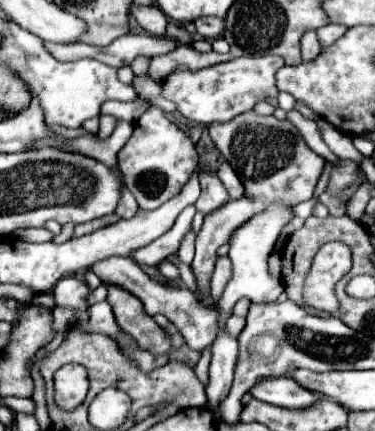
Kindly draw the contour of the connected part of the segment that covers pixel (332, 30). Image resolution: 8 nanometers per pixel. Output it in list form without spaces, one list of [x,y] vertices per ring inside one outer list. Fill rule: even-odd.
[[[326,24],[326,26],[318,28],[316,34],[318,34],[318,42],[320,42],[322,50],[328,48],[328,46],[332,46],[344,32],[346,32],[346,28],[340,26],[340,24]]]

